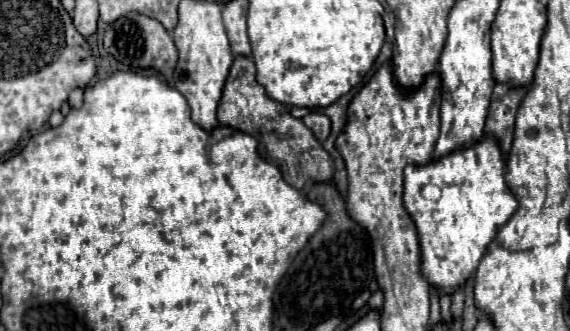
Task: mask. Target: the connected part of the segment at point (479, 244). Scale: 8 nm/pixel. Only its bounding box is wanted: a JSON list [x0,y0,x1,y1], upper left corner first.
[403,137,519,293]

